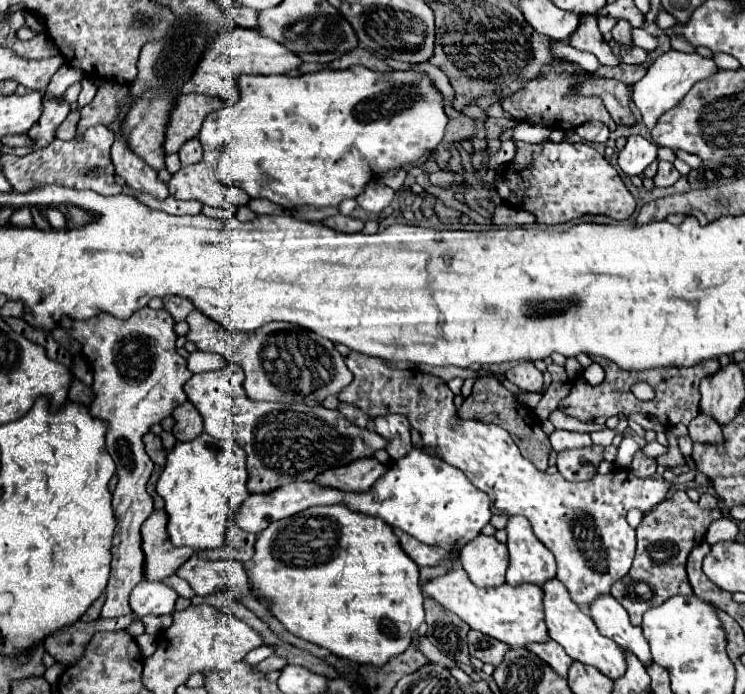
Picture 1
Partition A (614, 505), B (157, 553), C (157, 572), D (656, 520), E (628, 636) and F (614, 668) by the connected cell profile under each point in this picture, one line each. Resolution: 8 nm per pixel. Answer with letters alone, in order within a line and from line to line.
A
B C
D
E
F

